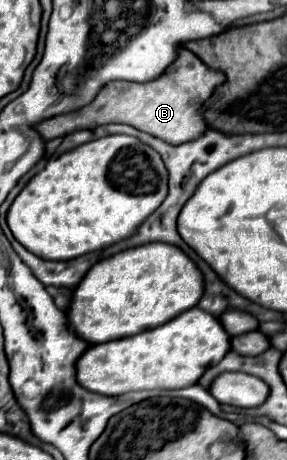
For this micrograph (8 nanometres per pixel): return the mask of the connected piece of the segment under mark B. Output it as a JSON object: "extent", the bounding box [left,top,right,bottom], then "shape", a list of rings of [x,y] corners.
{"extent":[34,46,226,144],"shape":[[[180,46],[176,60],[156,80],[150,80],[144,84],[126,82],[126,80],[108,82],[98,92],[98,96],[84,108],[42,120],[40,124],[34,126],[34,130],[44,140],[52,140],[58,136],[72,134],[76,130],[86,130],[86,128],[96,128],[96,126],[104,126],[110,122],[120,122],[120,124],[130,124],[142,132],[148,132],[150,136],[156,136],[160,140],[168,140],[170,144],[184,144],[184,142],[196,140],[196,136],[204,134],[206,124],[202,120],[200,106],[212,96],[214,88],[220,86],[224,80],[226,80],[224,72],[208,68],[190,50]]]}

